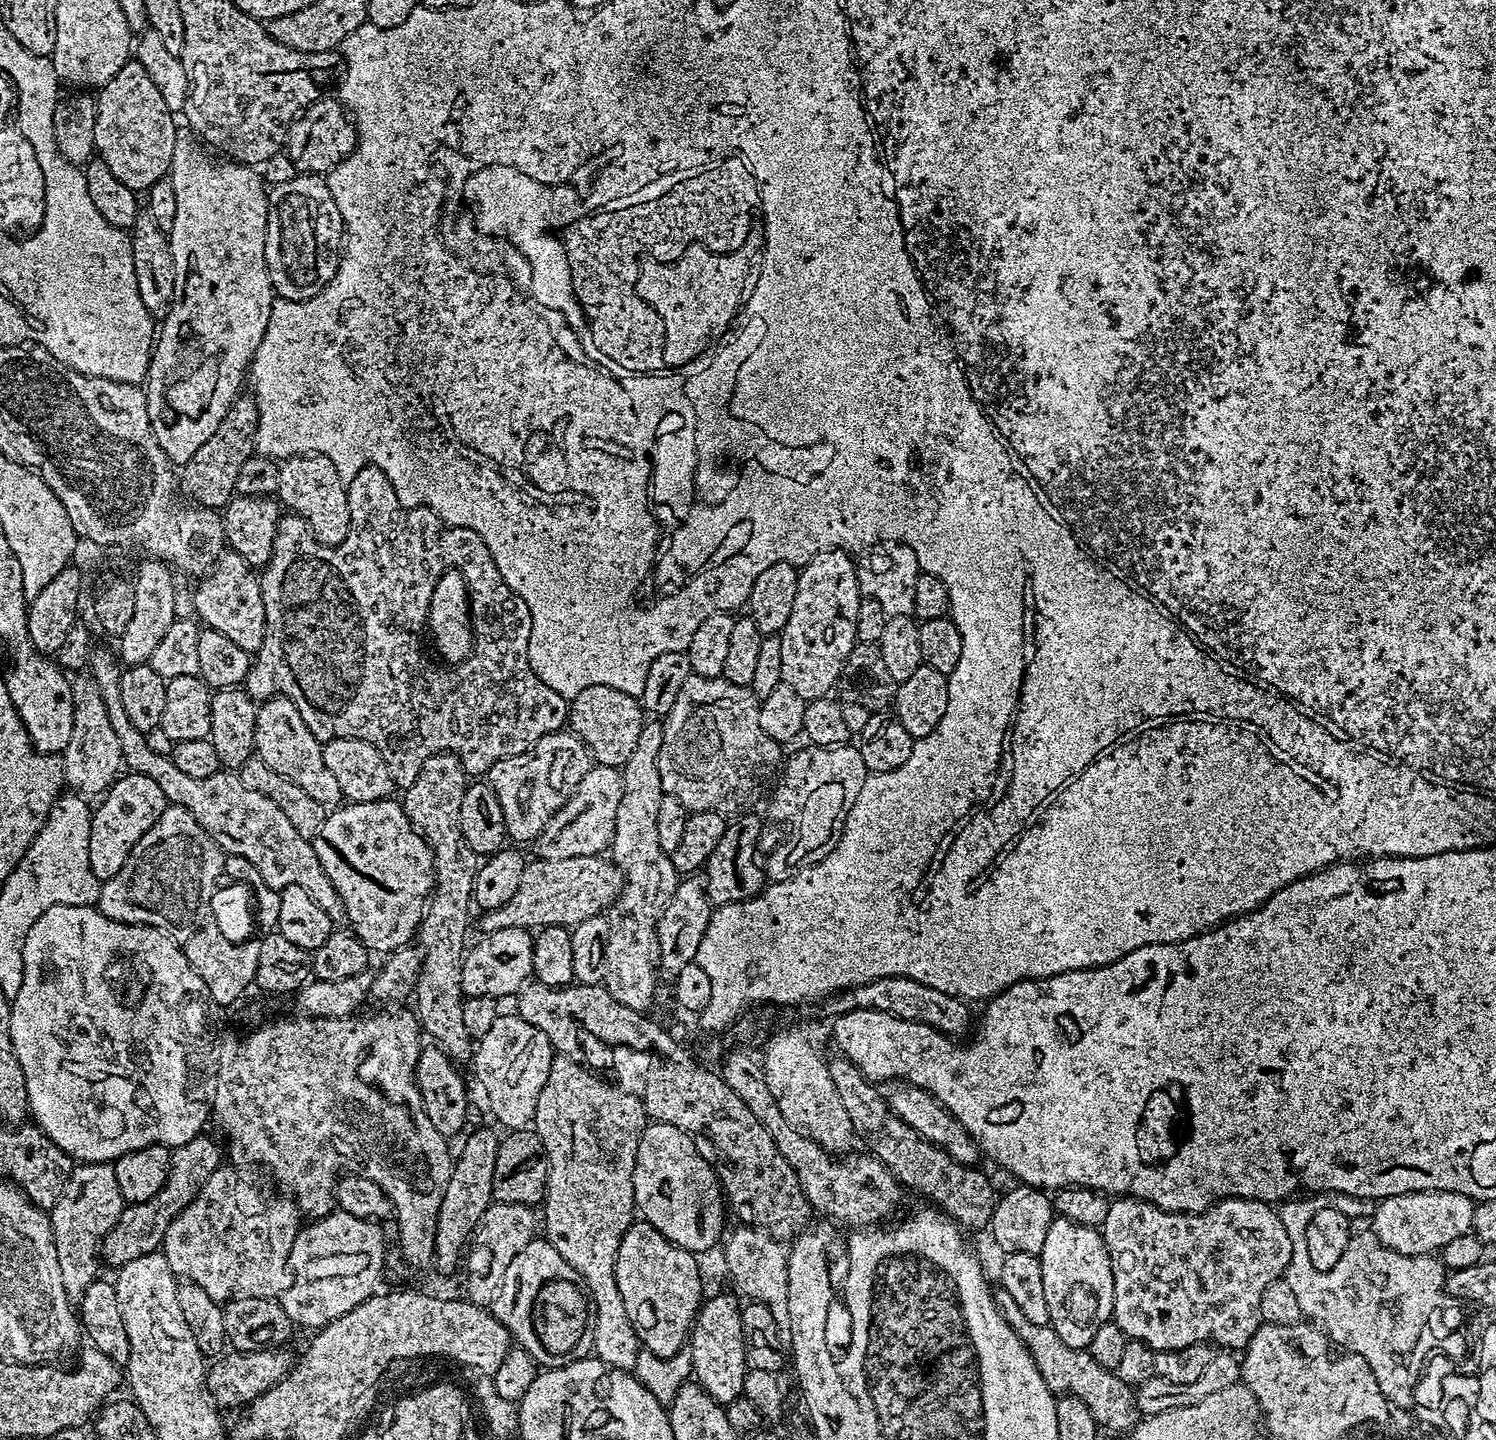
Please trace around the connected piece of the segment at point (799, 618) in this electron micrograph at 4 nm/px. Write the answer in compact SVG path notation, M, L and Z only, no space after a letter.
M829 548L820 552L814 559L799 569L798 594L794 594L794 610L790 610L790 622L786 622L780 636L782 642L782 681L794 689L804 701L822 700L828 692L837 687L840 671L844 662L857 644L856 623L862 593L856 577L855 559L851 560L849 553L842 548Z

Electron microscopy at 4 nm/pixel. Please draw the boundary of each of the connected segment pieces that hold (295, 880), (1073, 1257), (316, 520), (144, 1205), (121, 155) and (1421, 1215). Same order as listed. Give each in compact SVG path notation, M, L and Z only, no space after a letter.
M96 646L88 653L86 664L102 690L110 722L120 739L123 763L133 772L141 772L154 778L169 805L177 804L190 810L190 814L194 814L200 825L211 832L213 840L226 846L227 855L241 856L249 860L262 874L262 878L266 878L271 888L283 890L290 886L302 886L302 890L306 890L310 898L314 898L314 902L318 902L318 906L326 910L333 925L343 925L346 920L344 904L334 890L330 878L326 878L326 870L322 870L322 862L318 862L318 854L314 854L311 839L307 835L304 837L305 833L301 829L290 826L290 816L278 810L273 797L246 790L239 775L221 770L210 778L190 778L190 774L182 774L182 770L178 770L178 766L174 766L165 753L163 756L162 753L155 752L144 741L147 739L126 718L126 710L123 709L122 698L118 694L121 669L116 668L117 661L114 656L113 660L106 649Z
M1056 1218L1046 1230L1040 1254L1050 1325L1066 1346L1087 1349L1094 1330L1112 1320L1112 1263L1103 1235L1095 1228Z
M297 454L287 457L279 465L278 500L285 509L301 516L321 545L333 546L344 542L350 526L350 509L347 506L348 485L340 477L334 462L319 454Z
M207 1134L198 1135L180 1148L171 1149L170 1155L170 1170L162 1190L158 1190L158 1194L154 1194L154 1198L146 1202L128 1204L116 1225L104 1237L102 1256L107 1263L109 1260L113 1266L128 1264L134 1258L142 1258L157 1251L163 1245L170 1222L174 1222L174 1218L178 1218L178 1214L182 1214L182 1210L186 1210L186 1206L194 1202L210 1174L214 1174L214 1170L222 1164L220 1148Z
M129 59L127 64L99 89L100 97L94 107L92 147L99 163L105 164L127 188L140 194L154 182L169 175L174 158L174 142L178 135L177 117L162 102L158 86L146 74L139 60Z
M1411 1192L1410 1194L1398 1194L1387 1196L1375 1205L1375 1212L1370 1216L1370 1228L1375 1232L1381 1243L1398 1254L1408 1256L1426 1256L1439 1253L1446 1242L1454 1238L1462 1238L1462 1234L1472 1232L1472 1219L1476 1204L1469 1196L1463 1196L1457 1192Z

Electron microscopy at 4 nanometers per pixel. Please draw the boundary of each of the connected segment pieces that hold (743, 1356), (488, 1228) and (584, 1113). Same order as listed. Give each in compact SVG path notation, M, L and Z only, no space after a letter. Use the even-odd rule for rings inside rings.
M723 1290L716 1297L701 1303L696 1323L690 1333L692 1370L695 1379L719 1404L725 1406L744 1395L744 1374L749 1369L742 1304L728 1294Z
M494 1202L483 1212L473 1235L476 1246L468 1256L466 1290L471 1303L480 1307L491 1305L500 1288L501 1279L505 1276L506 1267L537 1237L540 1222L537 1211L536 1214L534 1211L531 1205Z
M560 1058L553 1063L544 1093L536 1104L534 1129L540 1135L538 1144L548 1161L542 1232L550 1244L559 1245L564 1236L566 1243L580 1247L564 1246L560 1253L582 1281L594 1309L592 1346L595 1359L610 1368L632 1370L642 1345L618 1294L616 1255L618 1244L633 1224L637 1211L634 1166L638 1141L632 1140L632 1152L612 1152L612 1172L608 1172L608 1112L612 1112L612 1120L616 1120L616 1116L628 1116L632 1128L636 1128L644 1108L636 1096L611 1092L596 1076L590 1077L587 1084L584 1081L587 1070L571 1062L571 1059ZM632 1112L636 1112L636 1116L632 1116Z

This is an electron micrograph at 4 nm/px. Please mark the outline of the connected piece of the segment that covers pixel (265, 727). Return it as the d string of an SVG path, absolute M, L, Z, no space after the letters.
M279 694L263 701L256 709L256 729L254 730L254 752L270 770L279 776L285 776L294 786L306 790L309 801L316 804L335 805L341 799L340 787L330 774L324 761L324 749L321 741L302 722L302 714L286 697Z

